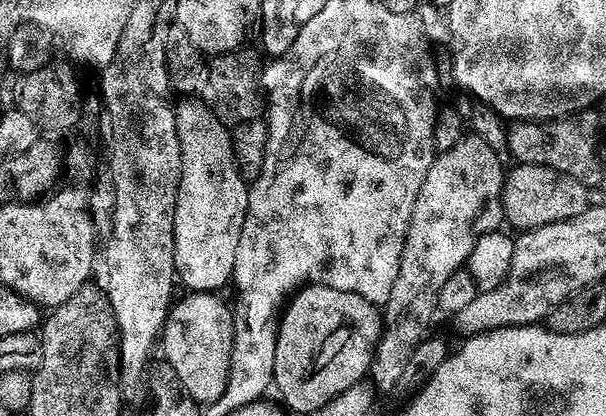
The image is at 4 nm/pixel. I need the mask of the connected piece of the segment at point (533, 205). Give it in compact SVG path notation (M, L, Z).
M521 163L513 168L512 172L509 170L504 176L500 203L503 218L508 223L512 222L516 229L531 229L566 221L570 217L578 217L578 213L590 206L588 191L580 184L583 182L577 176L529 163Z

